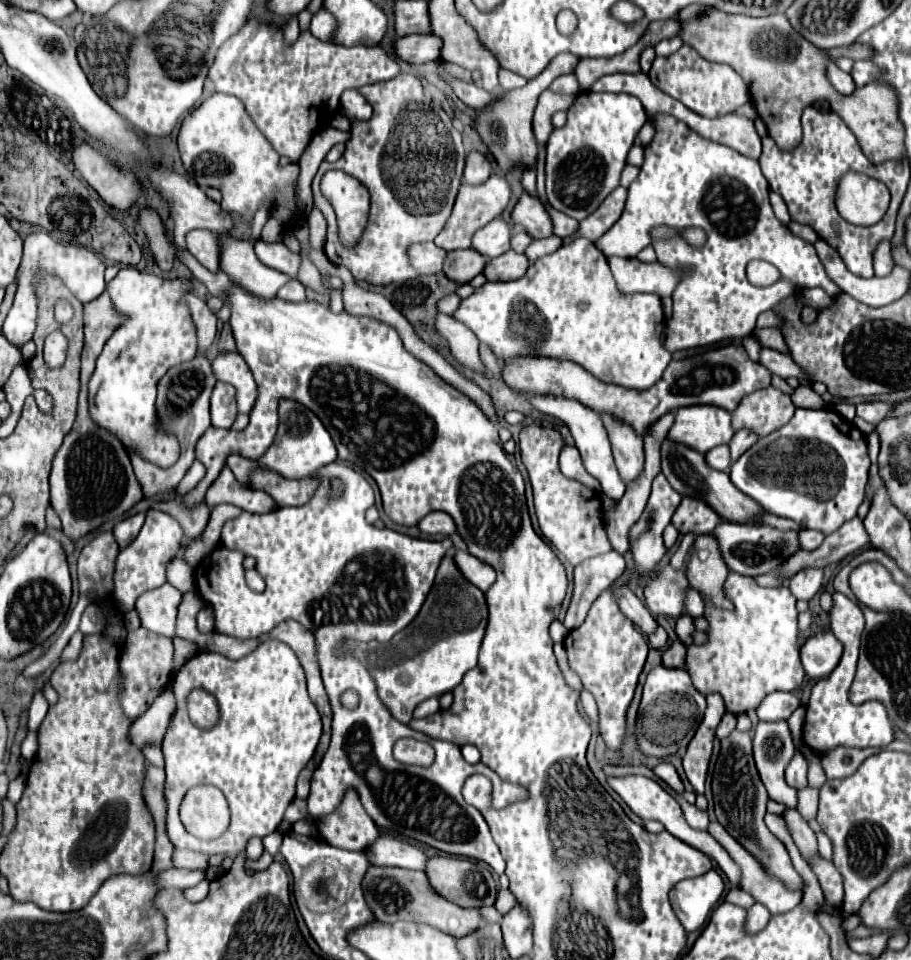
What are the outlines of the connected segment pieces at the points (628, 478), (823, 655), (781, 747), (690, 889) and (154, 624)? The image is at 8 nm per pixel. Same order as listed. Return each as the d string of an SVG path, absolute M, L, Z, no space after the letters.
M601 413L603 427L609 435L613 457L619 469L619 475L625 483L631 483L643 469L645 455L643 455L643 435L637 435L633 427L629 427L625 421L617 421L609 413Z
M831 631L819 633L805 641L801 647L801 663L811 679L825 679L839 663L843 645Z
M759 721L755 725L753 755L761 781L773 801L779 801L779 797L797 797L797 789L789 787L783 777L787 763L795 755L795 745L791 741L787 721Z
M713 869L701 877L683 879L669 891L673 911L687 933L697 931L705 925L723 891L725 883Z
M169 583L145 591L135 603L135 611L141 619L141 627L153 631L155 635L175 637L173 633L175 617L177 617L177 607L181 603L181 597L183 597L181 591L177 591Z

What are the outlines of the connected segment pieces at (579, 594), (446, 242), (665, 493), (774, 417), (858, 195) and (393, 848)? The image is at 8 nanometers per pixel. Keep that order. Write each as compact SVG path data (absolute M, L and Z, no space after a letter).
M609 551L607 555L591 557L575 567L573 577L573 597L567 609L563 625L567 629L577 629L587 617L593 601L605 591L621 573L625 571L625 559L617 551Z
M493 173L485 183L481 185L461 185L453 213L445 225L445 229L435 237L435 245L445 249L445 251L455 251L455 249L469 249L473 233L481 227L485 227L489 221L497 219L509 205L511 199L511 185L507 183L503 173Z
M657 475L653 481L653 489L651 489L651 497L647 501L647 507L641 515L641 519L633 525L629 537L631 537L631 549L633 549L633 557L635 557L635 569L643 575L649 575L655 571L657 563L661 561L661 557L665 555L665 545L663 545L663 529L671 523L671 517L675 513L675 509L681 503L681 493L677 493L669 481L665 479L665 475Z
M765 387L747 395L739 407L731 413L735 429L753 429L759 437L765 437L785 425L793 417L795 405L789 395L777 387Z
M845 173L835 191L839 215L853 225L875 225L889 207L889 189L867 175Z
M381 835L381 839L367 849L367 855L371 865L377 867L403 867L417 871L425 871L425 863L429 859L421 849L389 835Z

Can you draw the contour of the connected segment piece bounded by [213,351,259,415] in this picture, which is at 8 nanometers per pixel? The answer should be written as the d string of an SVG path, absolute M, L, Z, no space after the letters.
M235 351L217 353L217 357L213 359L213 375L217 381L229 383L237 389L237 411L249 415L259 391L245 359Z

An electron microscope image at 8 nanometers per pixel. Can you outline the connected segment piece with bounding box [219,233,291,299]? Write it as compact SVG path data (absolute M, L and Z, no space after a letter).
M219 233L221 259L219 269L227 273L239 287L245 291L271 299L277 295L277 289L285 285L291 277L283 275L267 265L263 265L253 251L253 239L235 239L227 233Z

